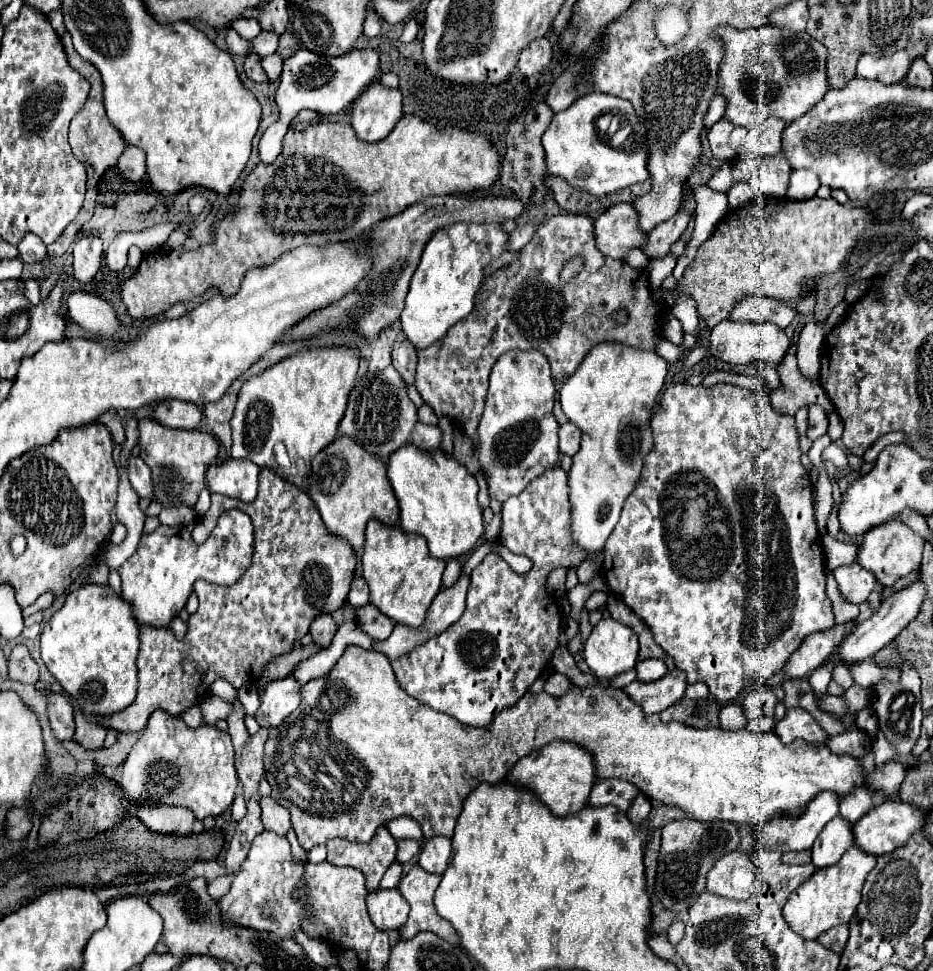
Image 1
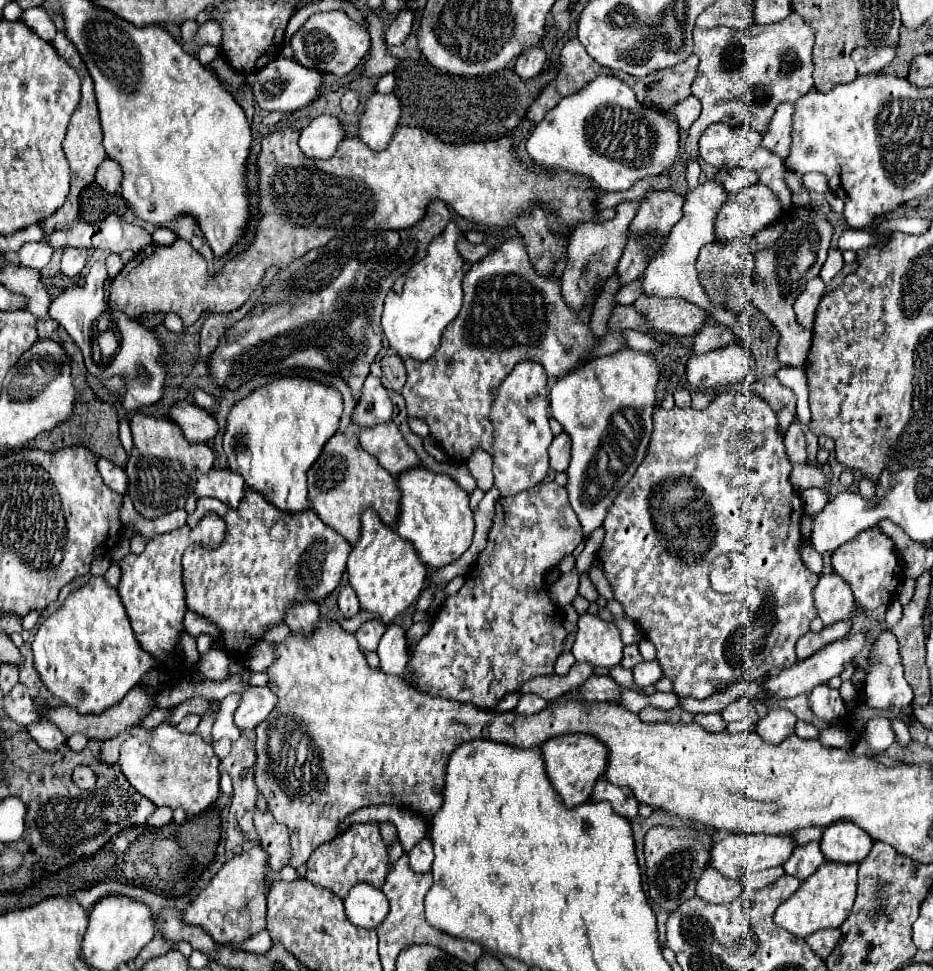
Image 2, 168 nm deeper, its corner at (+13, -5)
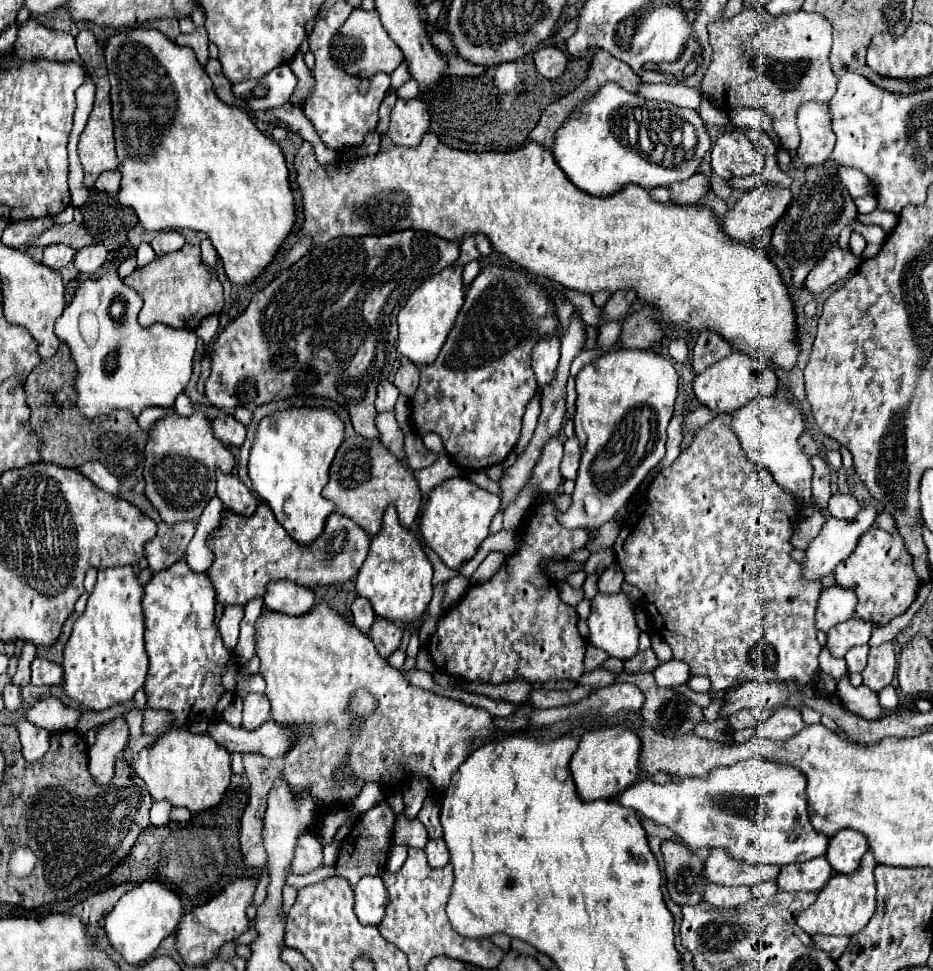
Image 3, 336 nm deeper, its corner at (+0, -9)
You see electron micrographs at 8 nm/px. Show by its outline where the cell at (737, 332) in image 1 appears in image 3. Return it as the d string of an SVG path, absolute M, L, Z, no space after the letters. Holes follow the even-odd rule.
M733 351L729 357L713 363L703 373L699 373L693 381L695 397L703 405L713 409L715 413L735 411L737 407L743 407L745 403L749 403L757 397L769 397L775 393L775 387L777 387L777 377L775 377L773 369L767 367L763 361L753 359L739 351Z

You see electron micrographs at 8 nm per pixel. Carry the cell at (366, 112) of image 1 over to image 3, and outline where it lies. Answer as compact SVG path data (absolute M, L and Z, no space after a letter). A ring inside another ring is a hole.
M397 99L391 119L387 137L397 147L415 147L429 127L429 115L425 105L419 99Z

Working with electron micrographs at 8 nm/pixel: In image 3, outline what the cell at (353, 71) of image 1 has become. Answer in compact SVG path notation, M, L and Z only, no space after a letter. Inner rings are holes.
M281 65L261 79L249 79L245 83L233 85L233 93L241 95L253 111L275 109L289 103L295 89L297 75L289 65Z

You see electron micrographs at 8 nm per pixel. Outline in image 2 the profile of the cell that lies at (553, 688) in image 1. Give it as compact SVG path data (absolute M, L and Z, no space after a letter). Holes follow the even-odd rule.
M528 693L528 695L522 695L522 697L520 697L516 709L512 709L512 711L520 713L520 715L532 715L532 713L542 711L546 705L548 705L548 703L546 703L542 697Z

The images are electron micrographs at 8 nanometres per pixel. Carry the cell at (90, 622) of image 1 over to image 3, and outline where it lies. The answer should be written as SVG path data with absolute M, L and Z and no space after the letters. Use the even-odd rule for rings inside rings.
M111 567L101 569L97 577L97 585L89 595L87 609L73 625L71 637L63 651L63 691L75 699L83 709L89 711L105 711L113 705L127 703L133 699L135 691L143 687L147 677L147 651L143 641L143 609L141 609L143 587L137 583L133 567Z

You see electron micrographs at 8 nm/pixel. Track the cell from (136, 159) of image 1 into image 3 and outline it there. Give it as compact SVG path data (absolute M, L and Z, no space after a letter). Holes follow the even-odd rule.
M105 171L99 175L95 189L97 191L107 191L109 195L117 195L121 187L121 173L119 171Z

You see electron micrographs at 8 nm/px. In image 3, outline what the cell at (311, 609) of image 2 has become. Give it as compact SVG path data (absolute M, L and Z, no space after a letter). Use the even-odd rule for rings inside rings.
M271 583L265 593L265 605L273 611L299 617L309 613L315 607L315 595L313 591L305 587L297 587L295 583Z

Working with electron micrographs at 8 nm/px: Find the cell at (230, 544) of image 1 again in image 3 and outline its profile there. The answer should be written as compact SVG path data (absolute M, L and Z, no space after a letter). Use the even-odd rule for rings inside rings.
M179 559L169 569L153 573L143 593L145 617L145 645L149 655L149 673L145 681L147 705L151 709L167 709L175 717L175 727L185 727L197 715L217 719L223 709L235 699L235 677L239 663L233 653L227 653L219 631L213 627L215 619L215 591L205 573L195 573L185 559Z

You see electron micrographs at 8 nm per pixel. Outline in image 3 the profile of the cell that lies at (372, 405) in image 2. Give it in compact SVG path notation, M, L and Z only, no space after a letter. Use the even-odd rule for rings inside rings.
M381 381L381 387L379 387L379 393L377 393L377 401L375 401L377 413L393 411L397 395L399 395L399 391L391 381Z

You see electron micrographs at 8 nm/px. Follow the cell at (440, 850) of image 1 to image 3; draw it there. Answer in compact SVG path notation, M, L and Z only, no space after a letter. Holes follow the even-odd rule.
M431 839L425 847L425 853L427 853L427 861L431 867L445 867L449 863L449 851L445 847L445 841L443 839Z

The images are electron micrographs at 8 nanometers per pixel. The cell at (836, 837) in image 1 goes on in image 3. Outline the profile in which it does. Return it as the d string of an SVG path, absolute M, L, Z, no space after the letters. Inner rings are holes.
M815 857L803 863L785 865L779 871L777 885L781 891L819 891L831 879L833 867L829 865L827 857Z

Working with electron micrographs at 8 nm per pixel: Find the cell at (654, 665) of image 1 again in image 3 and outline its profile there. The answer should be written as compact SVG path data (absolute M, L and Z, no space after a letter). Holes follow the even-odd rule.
M667 661L667 663L661 663L655 671L653 671L653 677L655 677L655 683L657 687L677 687L677 685L685 685L685 681L691 677L689 675L689 665L687 663L681 663L681 661Z

